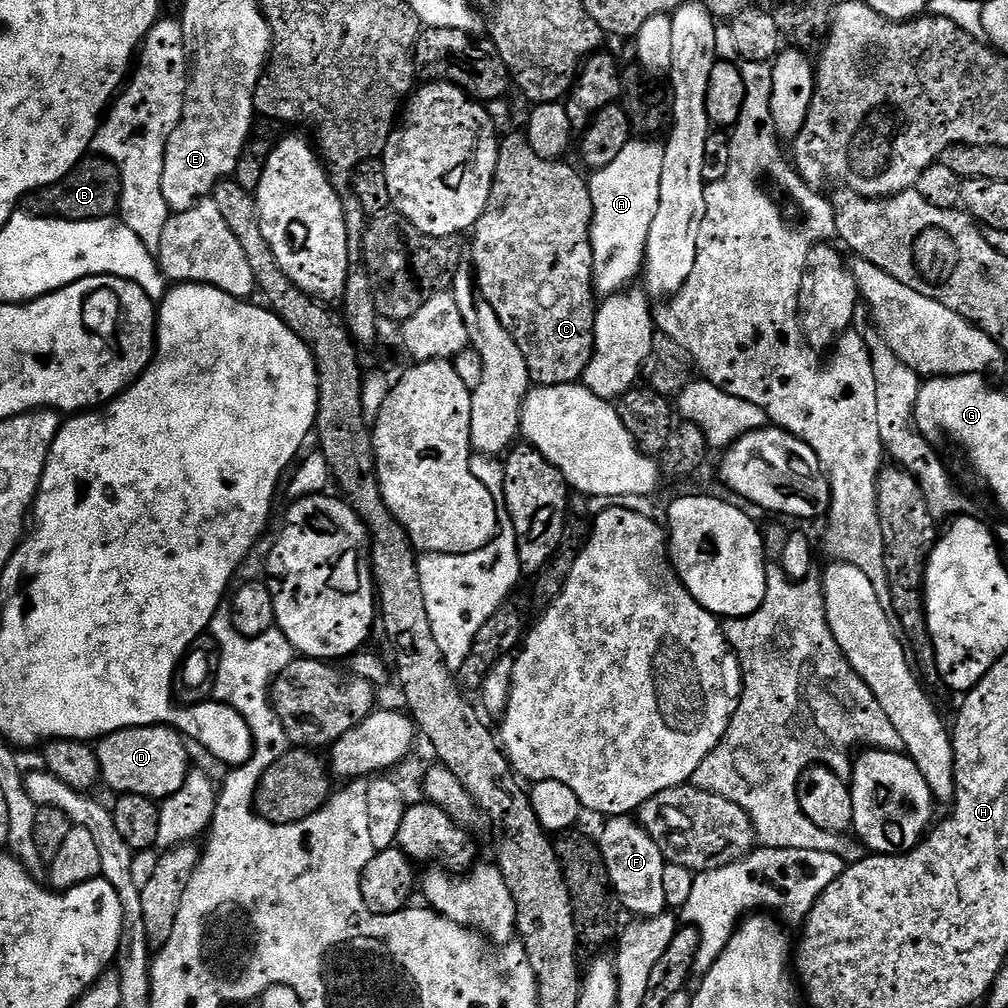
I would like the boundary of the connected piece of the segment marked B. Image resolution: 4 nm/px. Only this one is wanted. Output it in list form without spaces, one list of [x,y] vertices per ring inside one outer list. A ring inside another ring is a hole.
[[[92,154],[75,164],[58,182],[28,193],[22,208],[29,216],[45,216],[47,220],[106,220],[117,215],[121,191],[120,167]]]

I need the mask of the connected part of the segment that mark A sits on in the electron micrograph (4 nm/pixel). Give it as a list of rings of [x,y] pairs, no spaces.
[[[652,138],[629,140],[610,166],[593,171],[588,180],[592,199],[592,286],[597,297],[623,293],[645,267],[645,248],[650,226],[658,214],[662,177],[664,144],[656,142]]]

